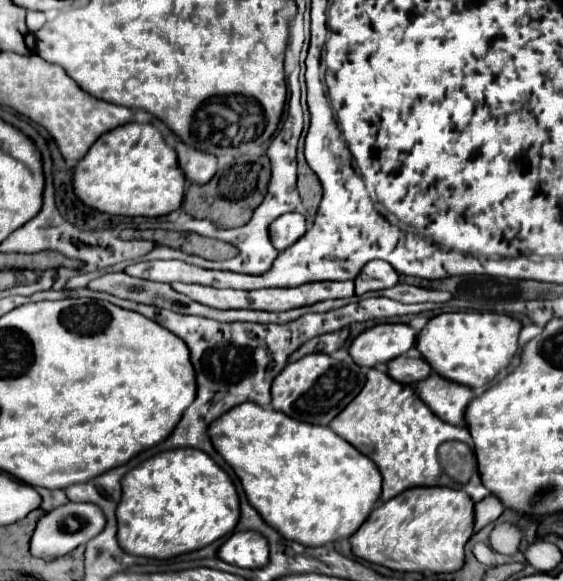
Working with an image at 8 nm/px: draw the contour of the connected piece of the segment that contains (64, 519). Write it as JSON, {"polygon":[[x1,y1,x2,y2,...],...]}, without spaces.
{"polygon":[[66,503,60,505,40,517,40,521,34,527,34,533,30,537,30,553,38,559,56,559,60,555,66,555,74,551,78,545,84,545,88,539,96,537,106,525,104,513,100,513,98,505,92,503]]}

